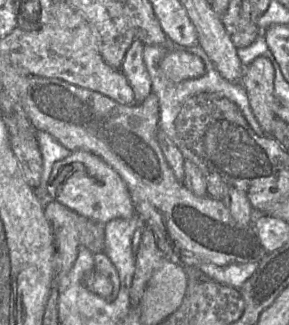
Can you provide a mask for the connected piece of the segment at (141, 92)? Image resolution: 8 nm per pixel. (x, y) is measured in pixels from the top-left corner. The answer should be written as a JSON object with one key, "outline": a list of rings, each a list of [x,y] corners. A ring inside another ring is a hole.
{"outline":[[[135,39],[121,66],[122,73],[134,91],[136,104],[142,103],[152,92],[151,79],[143,60],[144,46]]]}

